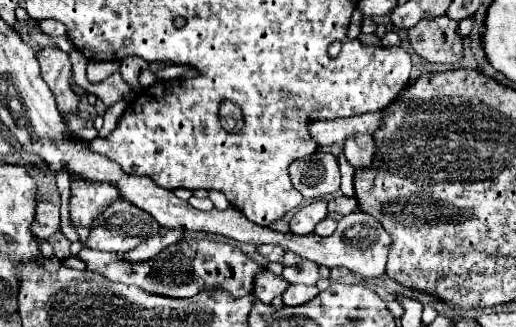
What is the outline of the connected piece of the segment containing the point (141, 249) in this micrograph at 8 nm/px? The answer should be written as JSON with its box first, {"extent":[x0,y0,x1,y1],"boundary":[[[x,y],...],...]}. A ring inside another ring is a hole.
{"extent":[124,228,184,262],"boundary":[[[160,228],[160,232],[156,236],[150,236],[148,240],[144,240],[142,244],[138,244],[132,252],[124,254],[126,260],[134,260],[134,262],[140,262],[140,260],[150,260],[154,256],[158,256],[168,244],[176,244],[184,238],[184,234],[178,230],[178,232],[172,232],[172,228]]]}

